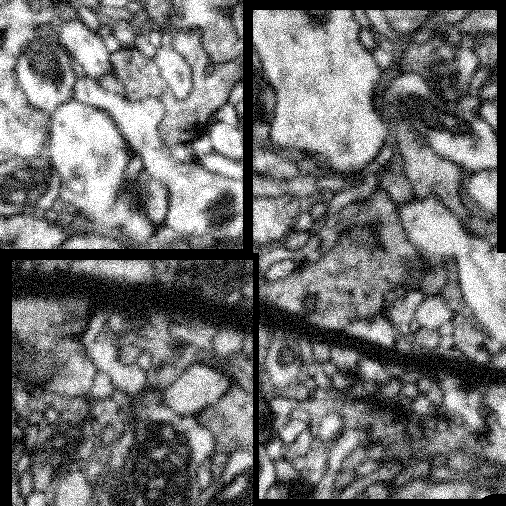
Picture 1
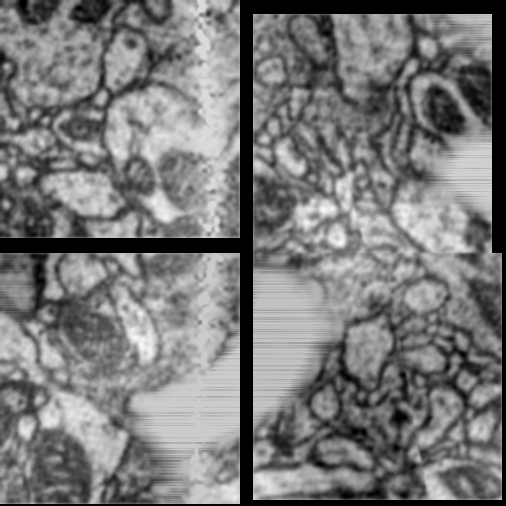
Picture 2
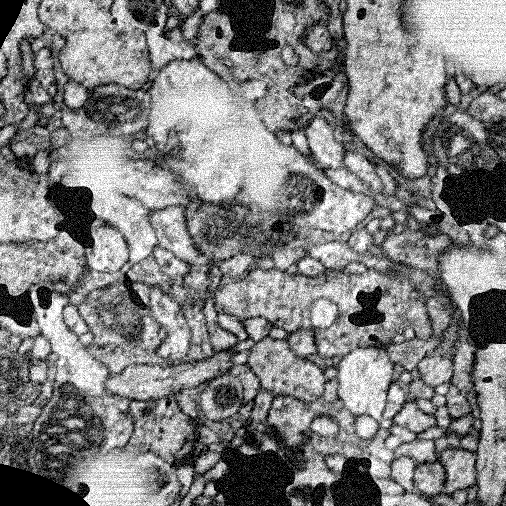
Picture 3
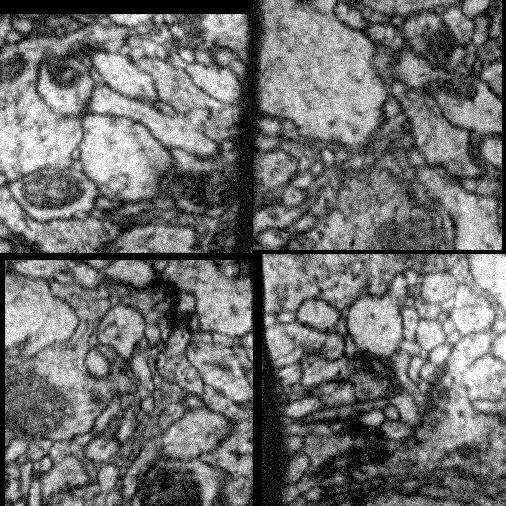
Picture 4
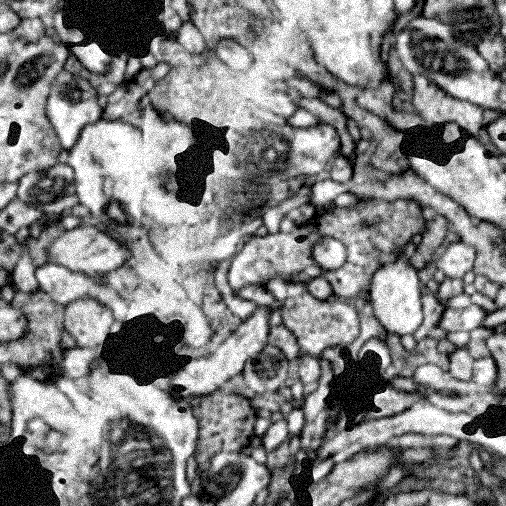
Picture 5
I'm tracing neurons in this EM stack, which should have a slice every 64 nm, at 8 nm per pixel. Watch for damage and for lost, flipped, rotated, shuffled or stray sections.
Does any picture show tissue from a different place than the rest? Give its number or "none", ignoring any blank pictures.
none

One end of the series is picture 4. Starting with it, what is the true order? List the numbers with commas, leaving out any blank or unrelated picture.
4, 1, 3, 5, 2

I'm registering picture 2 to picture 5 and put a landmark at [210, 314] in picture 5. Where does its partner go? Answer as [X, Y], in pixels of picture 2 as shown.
[171, 349]

